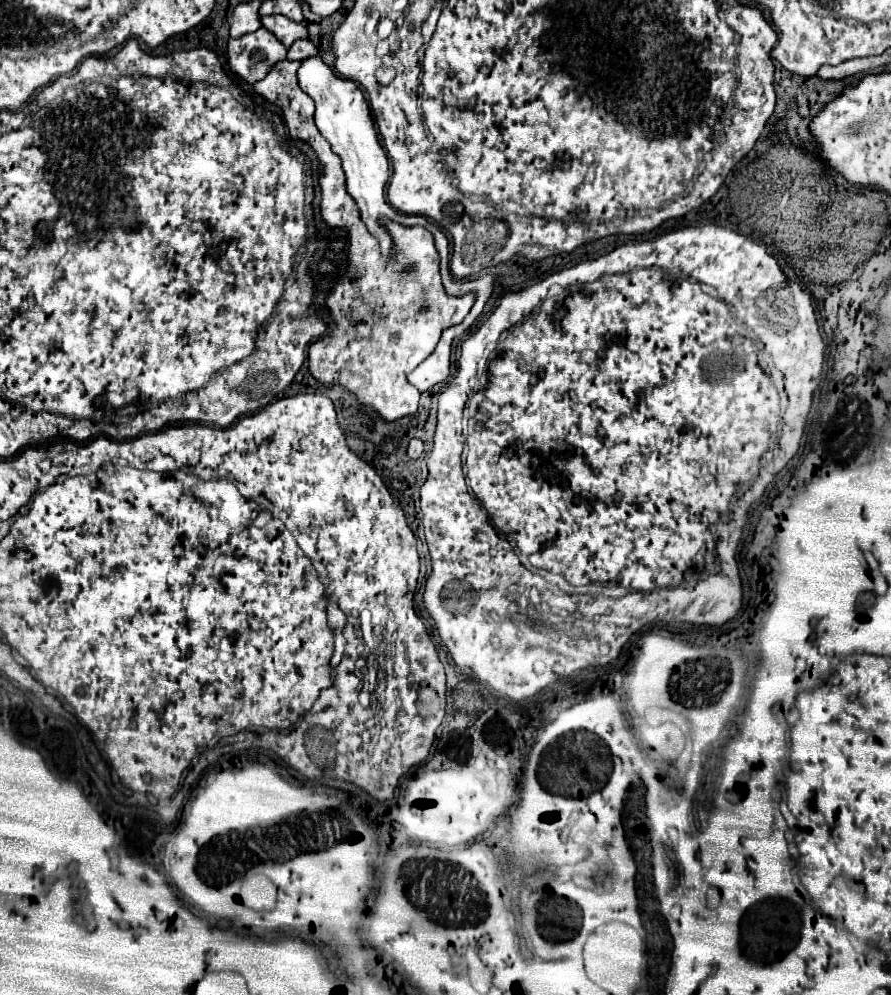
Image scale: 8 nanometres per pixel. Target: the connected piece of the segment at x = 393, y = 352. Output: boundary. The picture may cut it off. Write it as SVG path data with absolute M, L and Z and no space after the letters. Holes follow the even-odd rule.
M283 60L283 62L277 62L277 64L275 64L275 66L273 66L273 70L271 70L271 72L269 72L269 74L267 74L267 78L265 78L265 80L263 80L263 82L257 82L257 84L255 84L255 86L253 86L253 90L255 90L255 92L257 92L257 94L259 94L259 96L263 96L263 98L265 98L265 100L267 100L267 102L271 102L271 104L275 104L275 106L277 106L277 108L281 108L281 110L283 110L283 118L285 118L285 124L287 124L287 130L289 130L289 136L291 136L291 140L301 140L301 142L305 142L305 144L309 144L309 146L311 146L311 148L313 148L313 150L315 150L315 154L317 154L317 156L319 156L319 162L321 162L321 166L323 166L323 174L321 174L321 178L319 178L319 188L321 188L321 202L319 202L319 208L321 208L321 218L323 218L323 222L325 222L325 224L327 224L327 226L329 226L329 228L331 228L331 230L341 230L341 232L345 232L345 234L349 234L349 236L347 236L347 242L351 242L351 240L353 240L353 238L355 238L355 252L349 252L349 254L347 254L347 260L349 260L349 266L347 266L347 274L345 274L345 284L341 284L341 288L332 288L329 296L327 296L327 300L325 300L325 306L327 306L327 308L331 312L333 320L335 321L335 330L333 330L333 332L331 332L331 334L326 335L323 338L321 338L321 340L317 340L317 342L315 342L315 344L311 344L311 346L309 347L309 356L308 356L309 372L311 372L311 376L313 376L313 378L315 378L315 380L317 380L317 382L319 382L319 384L339 384L339 386L343 386L343 388L345 388L345 390L349 390L349 392L351 392L351 394L355 394L355 398L357 398L357 402L359 402L359 406L369 406L369 408L373 408L373 410L375 410L375 412L377 412L377 414L379 414L379 416L381 416L381 418L383 418L383 420L387 420L387 422L393 422L393 420L399 420L399 418L405 418L405 416L409 416L409 414L415 414L415 412L417 412L417 404L419 404L419 390L417 390L417 388L415 388L415 386L411 386L411 384L409 384L409 382L407 382L407 374L411 374L411 372L413 372L413 370L415 370L415 368L417 368L417 366L419 366L419 364L421 364L421 362L423 362L423 360L425 360L425 358L427 358L427 356L429 356L429 354L431 354L431 352L433 352L433 350L435 350L435 344L437 344L437 342L439 342L439 336L441 336L441 332L443 332L443 330L445 330L445 328L449 328L449 326L455 326L455 324L461 324L461 322L463 322L463 318L465 318L465 316L467 316L467 314L469 314L469 310L471 310L471 306L473 306L473 302L475 302L475 294L465 294L465 296L449 296L449 294L447 294L447 292L445 292L445 288L443 288L443 284L441 284L441 276L439 276L440 258L439 258L438 252L435 248L434 239L433 239L432 234L428 230L425 230L424 227L421 227L421 226L406 227L406 226L403 226L399 223L390 221L389 219L386 220L386 221L381 222L381 224L383 224L383 226L386 226L389 234L391 235L391 237L393 239L392 260L387 262L387 260L385 260L385 258L383 258L383 256L381 256L381 254L379 254L379 246L377 246L377 238L375 238L375 236L373 236L373 234L371 234L371 232L369 232L369 230L367 230L367 228L365 228L365 226L363 226L363 222L361 222L361 218L359 218L359 208L357 208L357 206L355 206L355 200L353 200L353 198L351 198L351 196L349 196L349 194L347 194L347 190L345 190L345 178L343 178L343 170L341 170L341 162L339 162L339 156L337 156L337 154L333 154L333 150L331 150L331 146L329 146L329 142L327 142L327 140L325 140L325 138L323 138L323 136L321 136L321 134L319 134L319 130L317 130L317 126L315 126L315 122L313 122L313 102L311 102L311 98L309 98L309 96L307 96L307 94L305 94L305 92L303 92L303 90L301 90L301 88L299 88L299 84L297 84L297 70L299 70L299 66L301 66L301 62L287 62L287 60ZM357 300L363 300L363 302L365 302L365 304L369 304L369 308L375 308L375 306L379 306L379 308L381 308L381 312L383 312L383 314L385 314L385 318L383 318L383 320L379 320L379 322L377 322L377 324L375 324L375 326L373 326L373 328L369 328L369 326L367 326L367 324L357 324L357 326L353 326L353 324L351 324L351 326L349 326L349 324L347 324L347 322L351 322L351 320L350 320L350 312L347 312L347 310L350 311L350 307L351 307L352 303L355 302L355 304L357 304ZM395 316L397 316L397 318L399 318L399 316L401 316L401 318L405 318L405 320L407 320L407 322L395 322Z

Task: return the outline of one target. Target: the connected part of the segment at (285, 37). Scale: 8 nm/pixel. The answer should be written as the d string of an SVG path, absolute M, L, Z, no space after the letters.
M263 16L261 22L263 22L263 28L267 28L269 32L273 32L287 48L289 48L295 40L309 38L307 28L305 28L303 24L291 22L289 18L283 18L283 16Z

